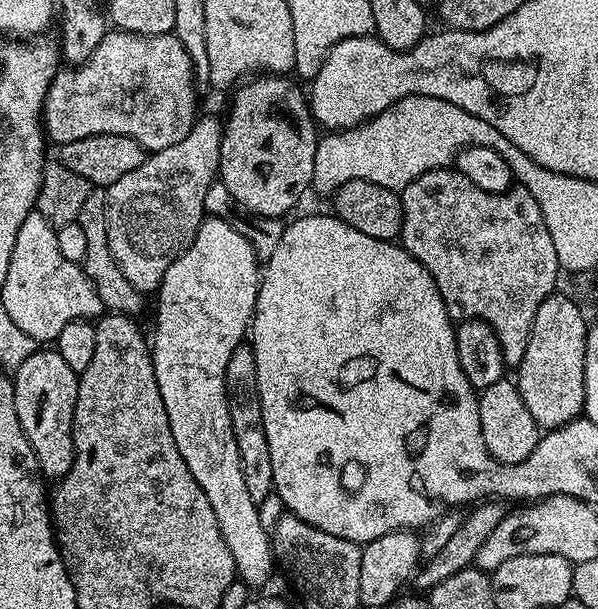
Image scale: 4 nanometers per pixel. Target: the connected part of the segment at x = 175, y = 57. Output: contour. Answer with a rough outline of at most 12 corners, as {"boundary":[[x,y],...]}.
{"boundary":[[108,30],[57,71],[42,127],[149,153],[196,123],[190,54],[172,32]]}

